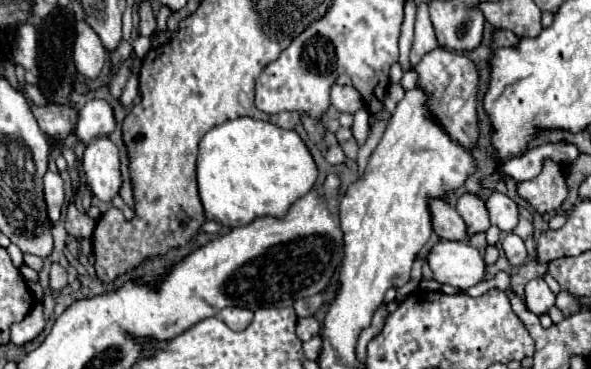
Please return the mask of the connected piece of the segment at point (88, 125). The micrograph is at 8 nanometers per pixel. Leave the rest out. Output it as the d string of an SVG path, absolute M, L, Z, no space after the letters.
M89 100L81 108L77 128L75 128L75 136L83 144L89 144L99 136L107 136L113 130L115 130L113 110L105 100Z

